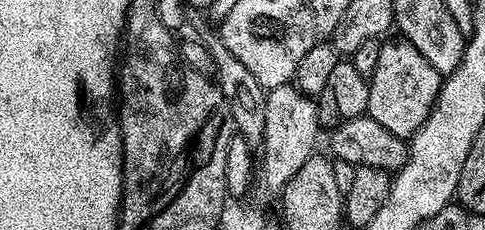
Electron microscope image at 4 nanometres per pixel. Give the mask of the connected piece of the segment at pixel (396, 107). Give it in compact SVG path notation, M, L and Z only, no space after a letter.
M401 38L387 39L380 50L380 62L376 62L376 70L369 77L370 82L370 106L368 115L384 130L392 130L392 134L403 138L409 138L418 131L418 127L428 118L428 114L434 108L438 92L442 89L443 77L412 46Z

